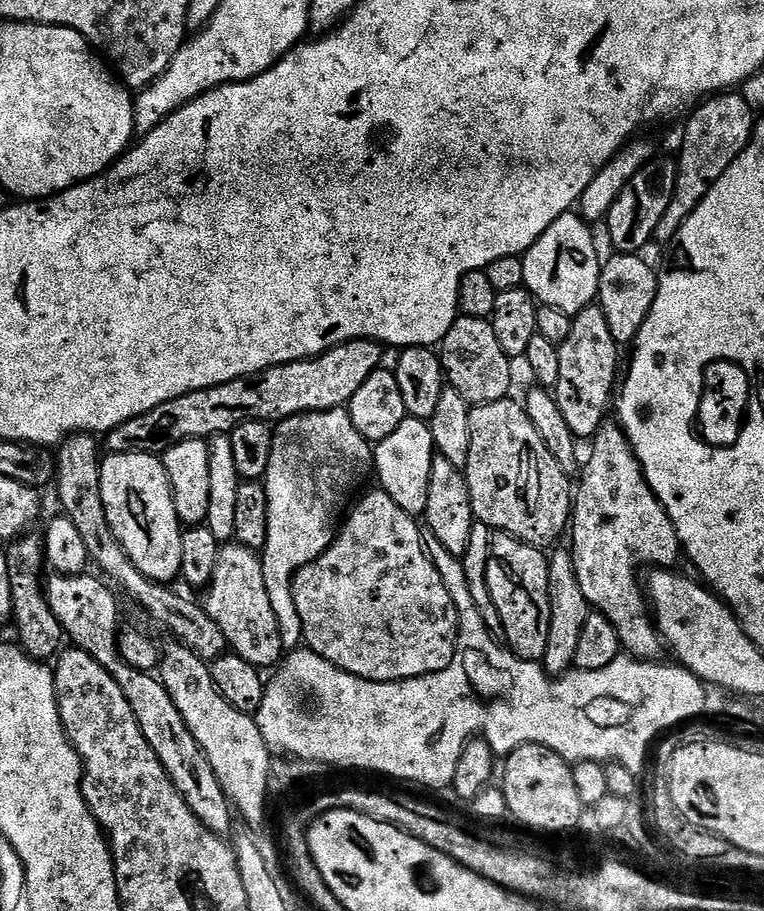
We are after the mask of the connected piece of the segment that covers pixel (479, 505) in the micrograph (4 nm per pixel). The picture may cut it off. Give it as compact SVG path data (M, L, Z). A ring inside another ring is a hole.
M504 397L498 402L475 405L470 416L470 456L467 458L467 466L464 469L467 478L467 488L470 490L471 508L473 517L486 525L490 530L506 532L509 536L515 536L524 544L530 544L533 548L541 550L547 549L547 544L555 545L560 535L567 533L572 519L572 505L574 503L574 484L573 481L563 472L562 467L555 461L553 454L547 449L546 443L539 437L538 430L534 428L534 423L527 416L525 405L518 399L512 400L511 397Z

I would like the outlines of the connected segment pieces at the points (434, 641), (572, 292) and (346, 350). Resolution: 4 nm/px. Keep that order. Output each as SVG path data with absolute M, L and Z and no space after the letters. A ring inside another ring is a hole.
M382 490L375 491L369 496L362 497L360 505L353 512L351 509L347 513L331 546L317 560L310 562L301 572L296 573L296 581L292 583L292 589L294 590L294 606L298 606L298 615L301 616L304 627L303 643L307 647L322 658L334 662L334 666L338 666L358 678L389 684L391 680L409 680L438 670L446 670L446 666L450 666L456 653L456 643L460 637L460 619L458 610L454 606L454 598L450 598L450 590L446 590L446 582L442 582L442 574L429 558L427 550L424 549L422 528L421 525L420 528L416 525L419 524L417 517L406 514L406 510L402 510L402 506L398 506L398 502L394 502L394 498L390 498Z
M575 211L563 212L556 221L524 253L524 287L543 307L562 310L575 316L584 308L593 307L600 295L602 255L596 249L589 221Z
M348 340L336 348L328 348L320 356L309 356L307 360L295 360L285 364L275 364L249 376L239 376L225 384L215 384L202 390L194 390L190 394L182 394L170 402L162 402L154 406L154 410L146 410L146 414L138 414L138 418L130 418L130 422L122 422L113 432L107 433L106 448L113 452L150 452L163 454L170 446L183 440L202 440L214 436L231 434L242 422L247 420L266 420L283 422L292 416L301 416L303 412L325 412L331 408L347 406L358 394L358 389L370 374L381 367L385 349L375 340Z

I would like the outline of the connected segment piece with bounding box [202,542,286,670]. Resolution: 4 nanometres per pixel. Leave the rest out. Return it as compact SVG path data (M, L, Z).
M235 542L225 543L218 554L206 595L208 597L202 600L202 606L210 618L218 622L218 630L222 630L231 651L261 670L267 670L271 664L276 666L281 663L286 650L278 634L278 618L274 618L270 597L266 595L264 566L261 557L253 549L243 548Z

